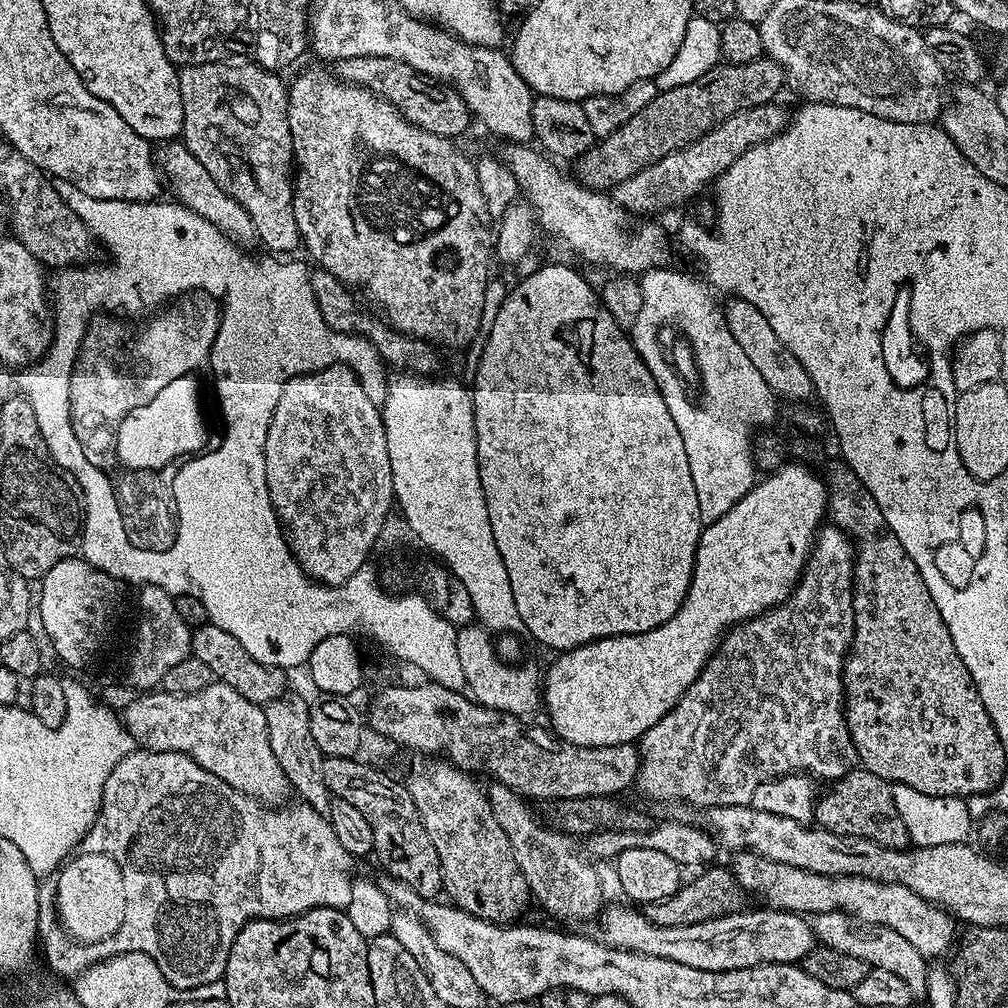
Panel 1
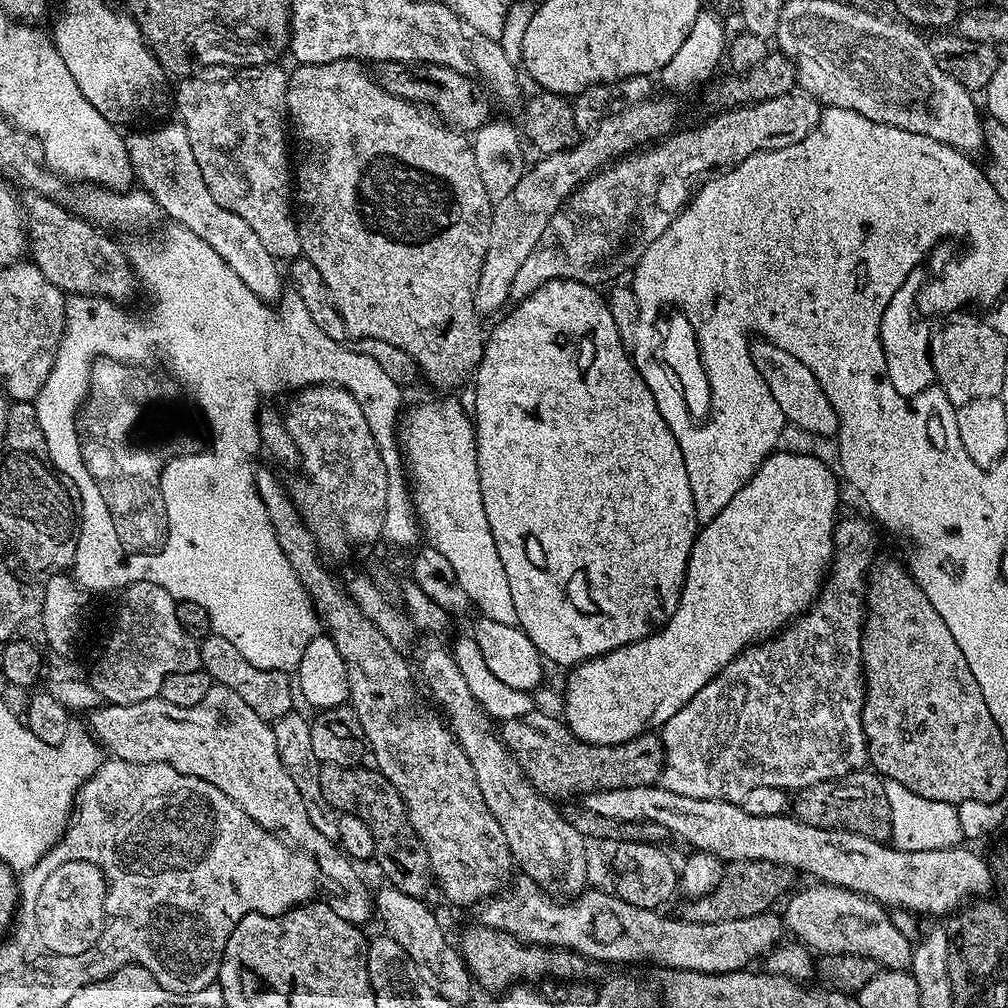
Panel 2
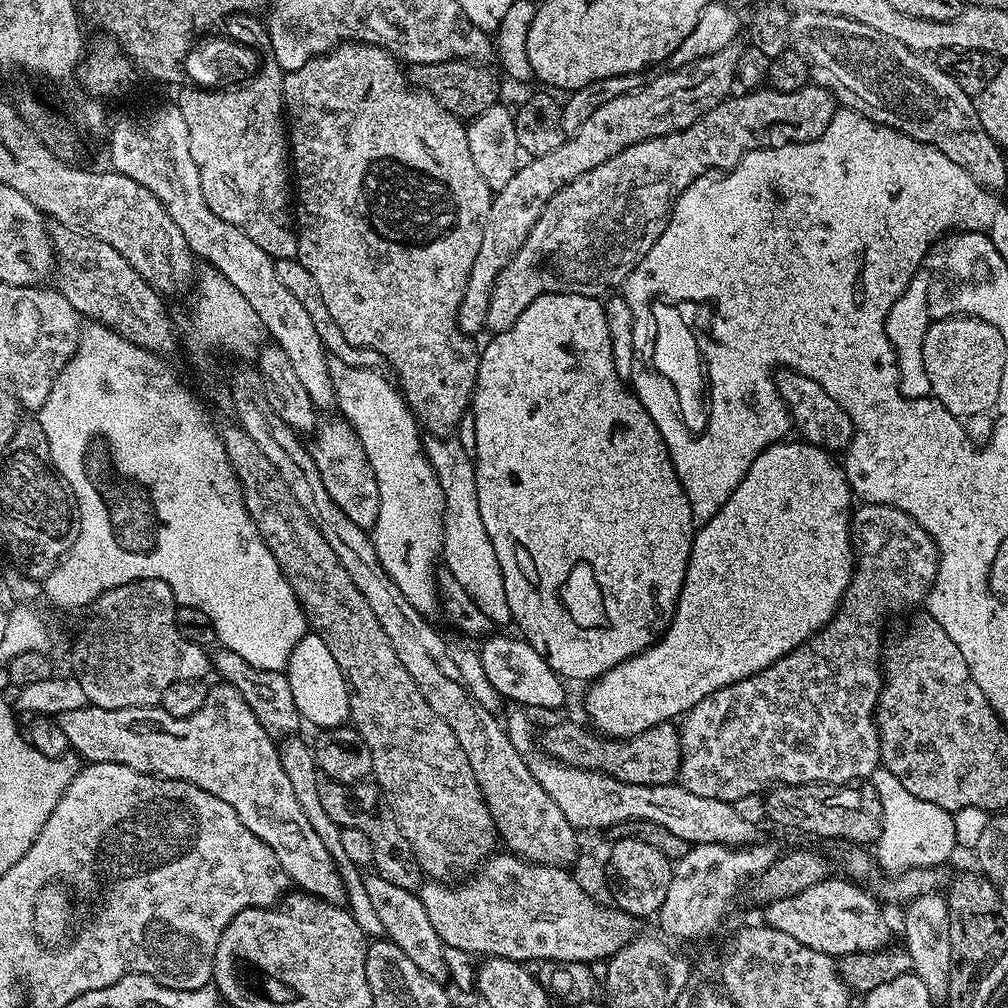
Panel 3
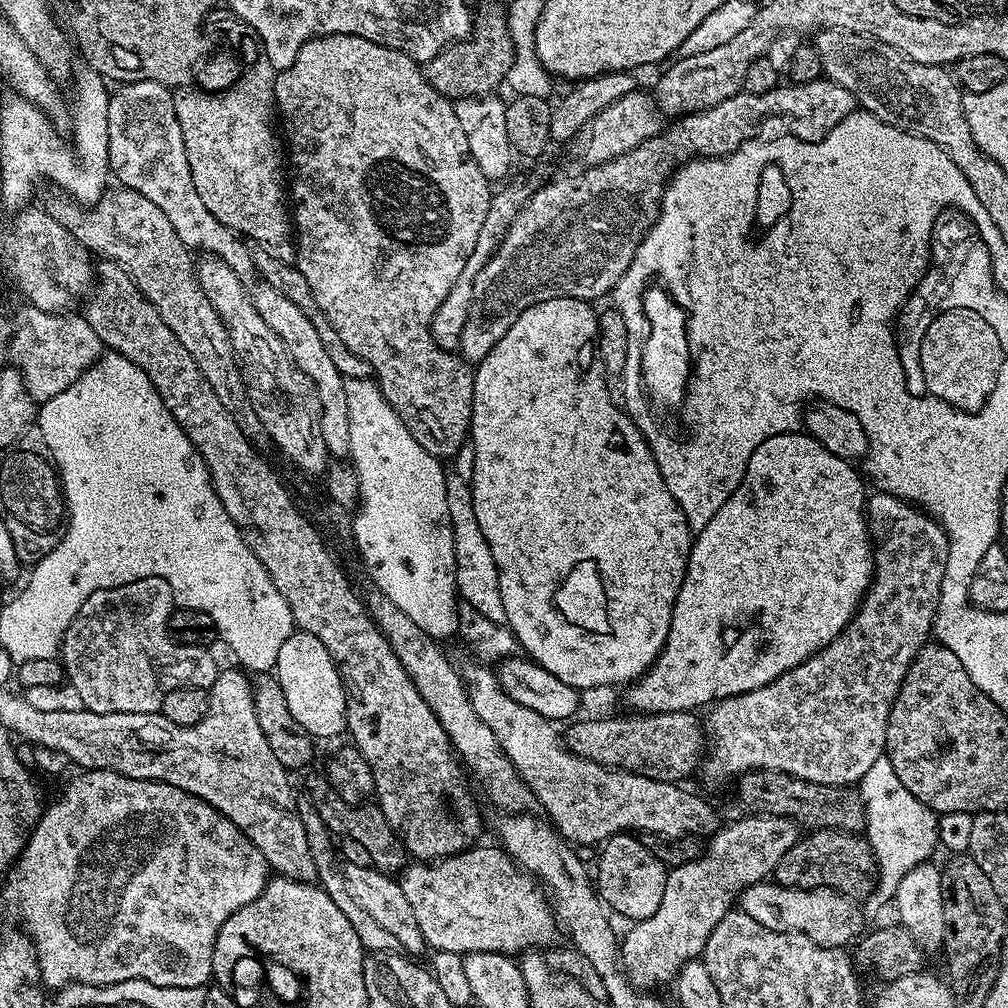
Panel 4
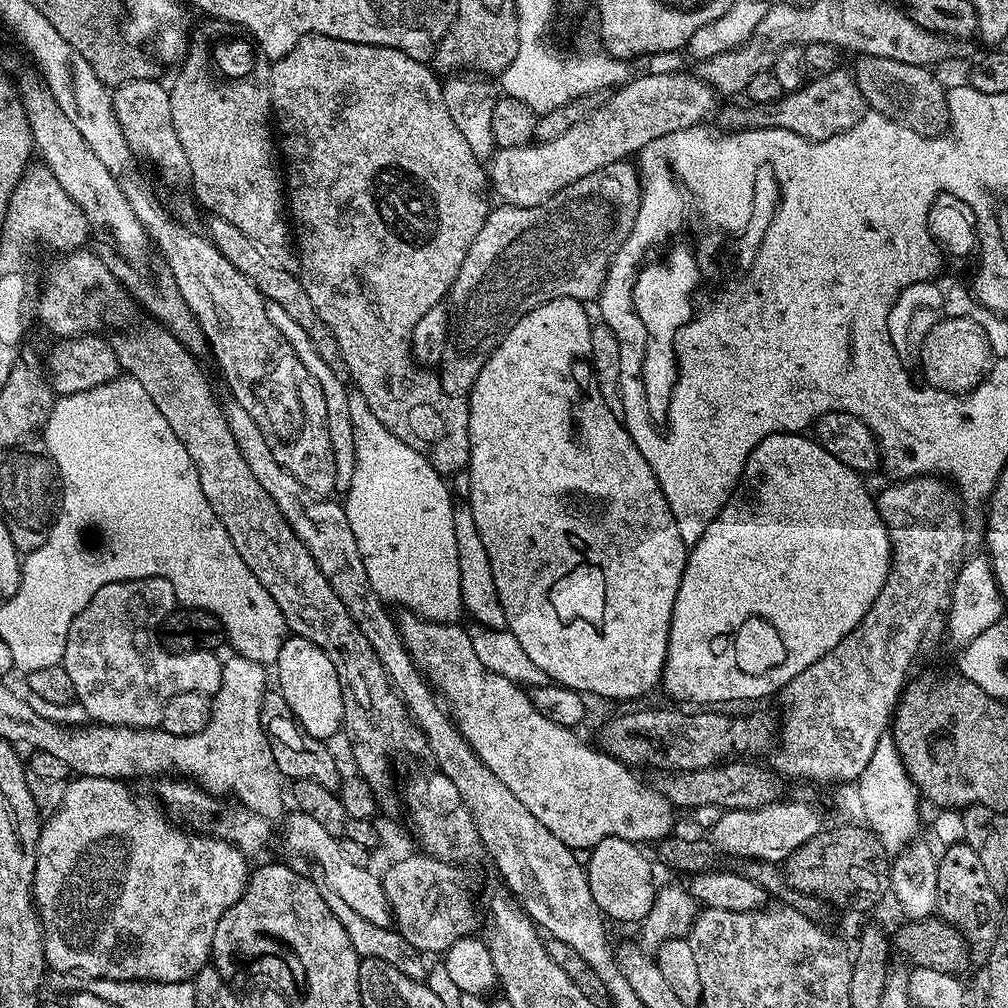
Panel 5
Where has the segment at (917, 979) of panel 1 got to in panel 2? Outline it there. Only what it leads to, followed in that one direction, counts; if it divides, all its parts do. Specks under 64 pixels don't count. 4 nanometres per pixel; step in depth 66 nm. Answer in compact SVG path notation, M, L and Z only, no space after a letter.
M819 882L804 888L800 893L787 897L782 919L787 931L798 938L813 953L833 956L834 954L854 954L870 958L881 969L889 972L906 972L912 967L913 941L898 926L894 926L889 909L863 896L833 884Z

